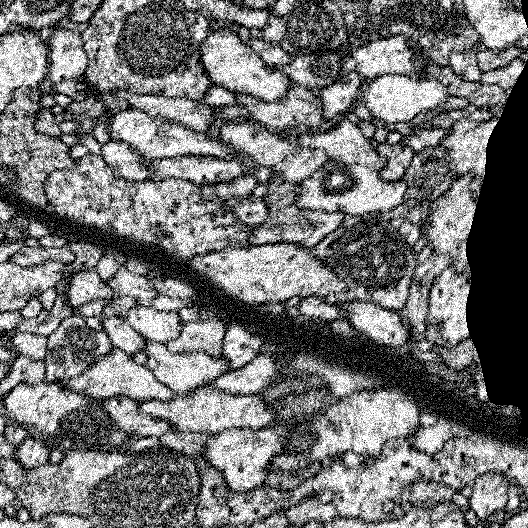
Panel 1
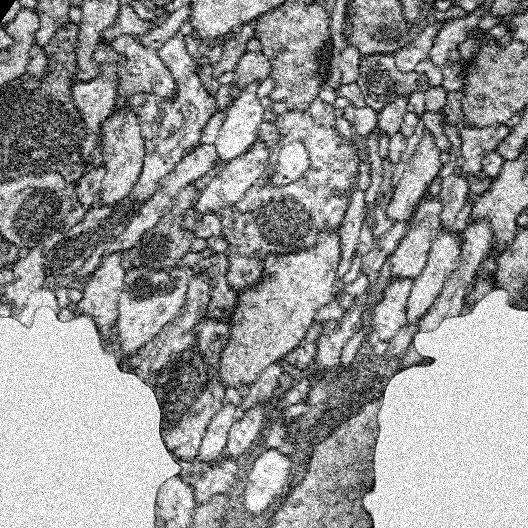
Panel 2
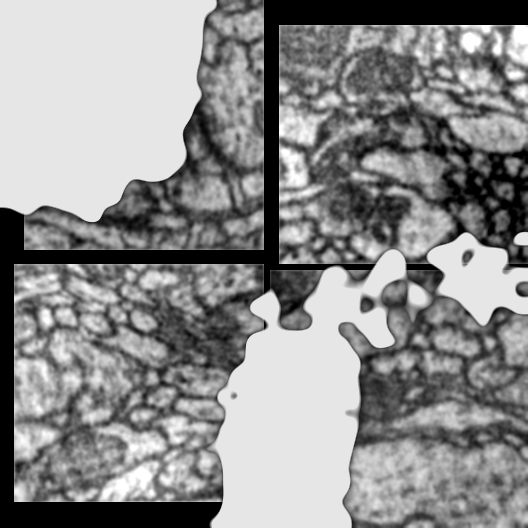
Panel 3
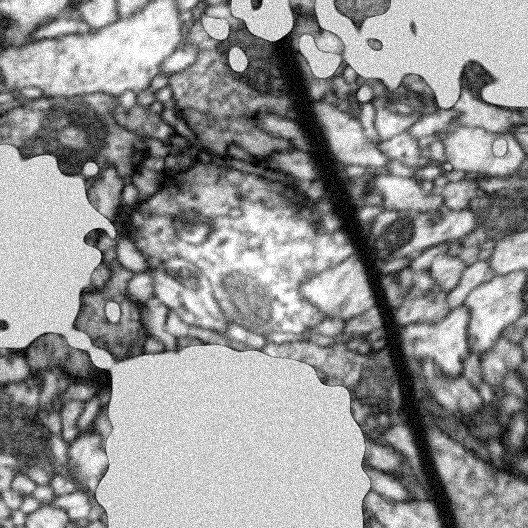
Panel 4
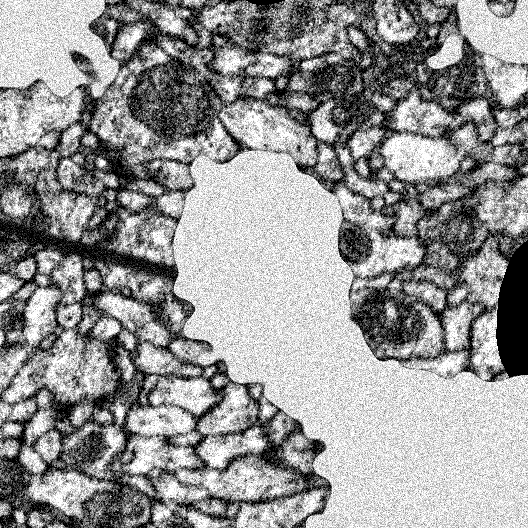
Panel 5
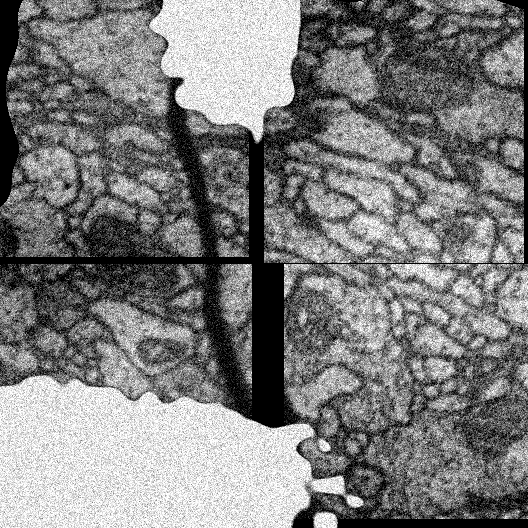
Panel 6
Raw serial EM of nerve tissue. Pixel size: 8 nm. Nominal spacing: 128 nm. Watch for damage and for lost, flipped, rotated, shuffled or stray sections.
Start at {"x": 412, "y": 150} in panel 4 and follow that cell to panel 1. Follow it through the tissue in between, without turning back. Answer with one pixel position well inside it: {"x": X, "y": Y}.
{"x": 304, "y": 111}

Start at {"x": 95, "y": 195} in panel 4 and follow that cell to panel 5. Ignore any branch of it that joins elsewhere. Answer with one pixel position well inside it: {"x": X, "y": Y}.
{"x": 69, "y": 278}

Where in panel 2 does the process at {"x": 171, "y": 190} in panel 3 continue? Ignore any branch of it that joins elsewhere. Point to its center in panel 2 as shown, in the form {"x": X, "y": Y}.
{"x": 243, "y": 117}

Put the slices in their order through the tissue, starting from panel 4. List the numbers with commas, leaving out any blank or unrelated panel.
4, 5, 1, 6, 2, 3

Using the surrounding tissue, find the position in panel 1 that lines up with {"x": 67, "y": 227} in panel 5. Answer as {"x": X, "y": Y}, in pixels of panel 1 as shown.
{"x": 58, "y": 165}

